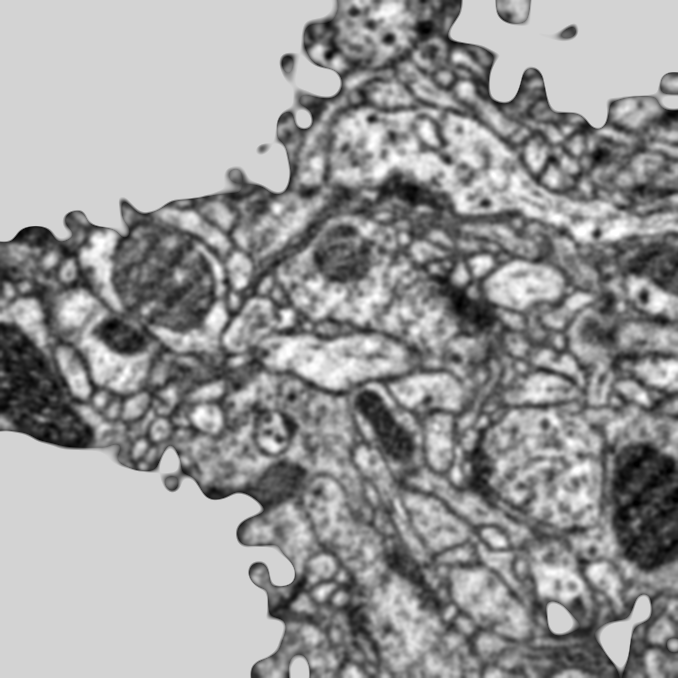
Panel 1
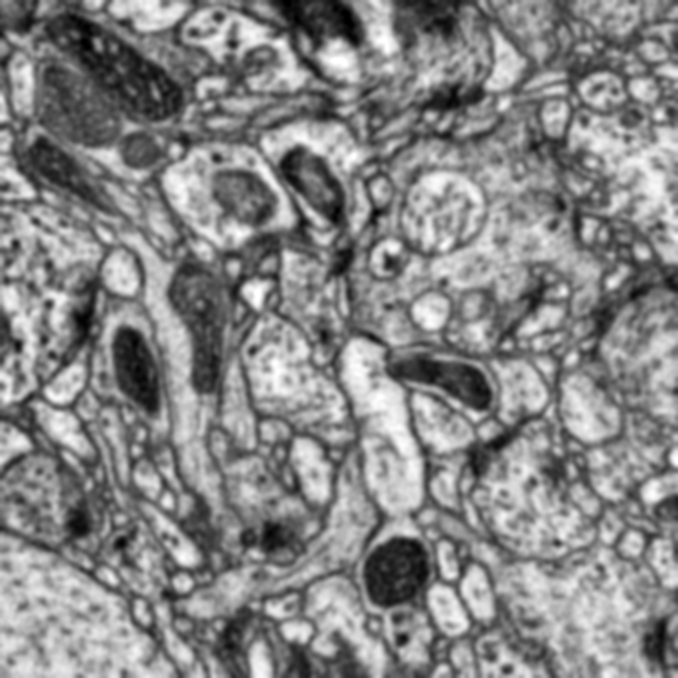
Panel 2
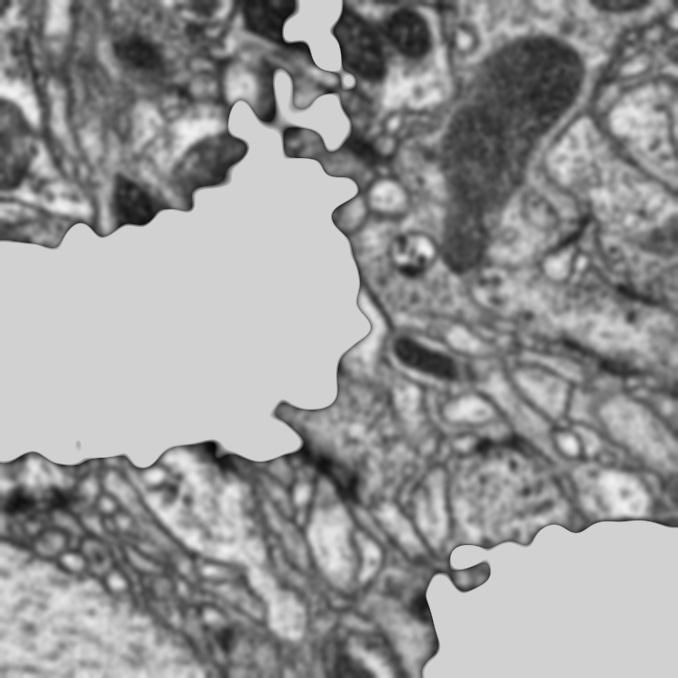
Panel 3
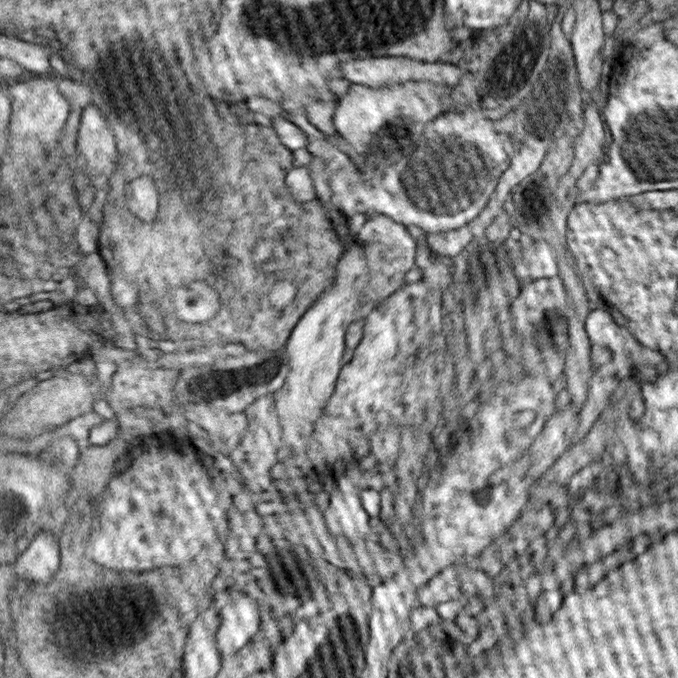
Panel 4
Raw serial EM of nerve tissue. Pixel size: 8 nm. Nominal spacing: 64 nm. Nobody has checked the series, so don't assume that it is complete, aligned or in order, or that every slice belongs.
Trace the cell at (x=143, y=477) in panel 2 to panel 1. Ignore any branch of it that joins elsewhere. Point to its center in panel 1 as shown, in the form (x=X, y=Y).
(x=391, y=95)

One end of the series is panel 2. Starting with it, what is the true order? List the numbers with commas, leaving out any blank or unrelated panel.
2, 4, 1, 3

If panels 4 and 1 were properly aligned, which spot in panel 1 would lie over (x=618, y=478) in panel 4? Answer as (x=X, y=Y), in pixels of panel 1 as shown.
(x=418, y=29)

